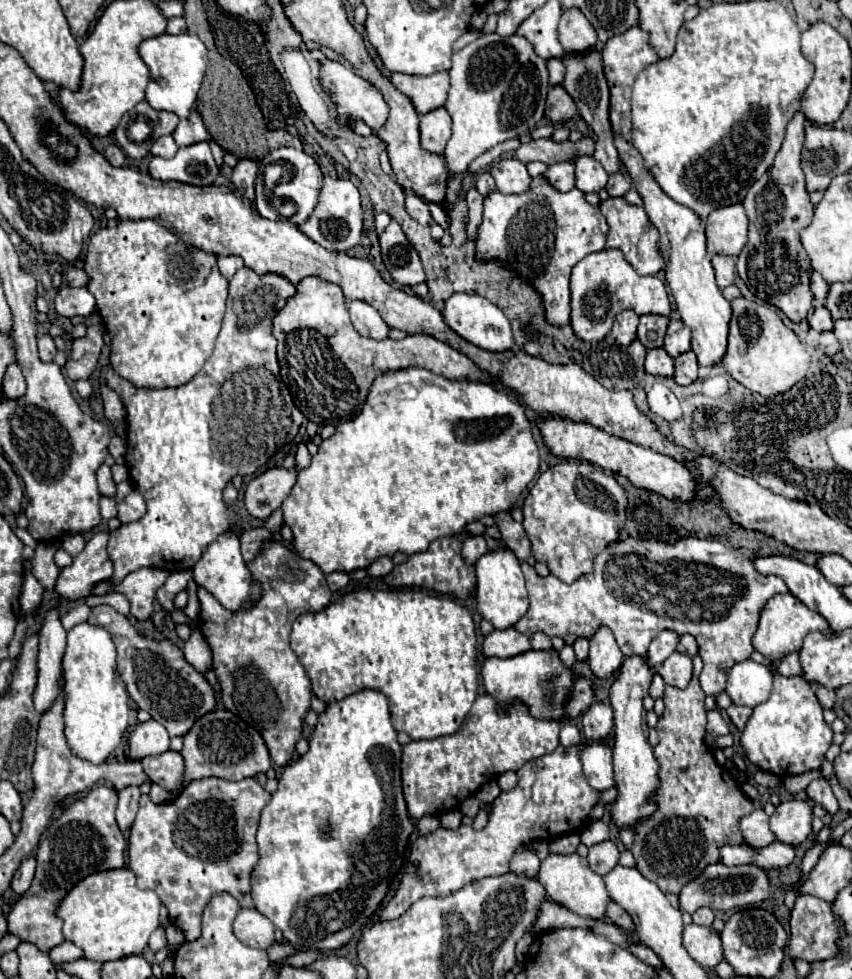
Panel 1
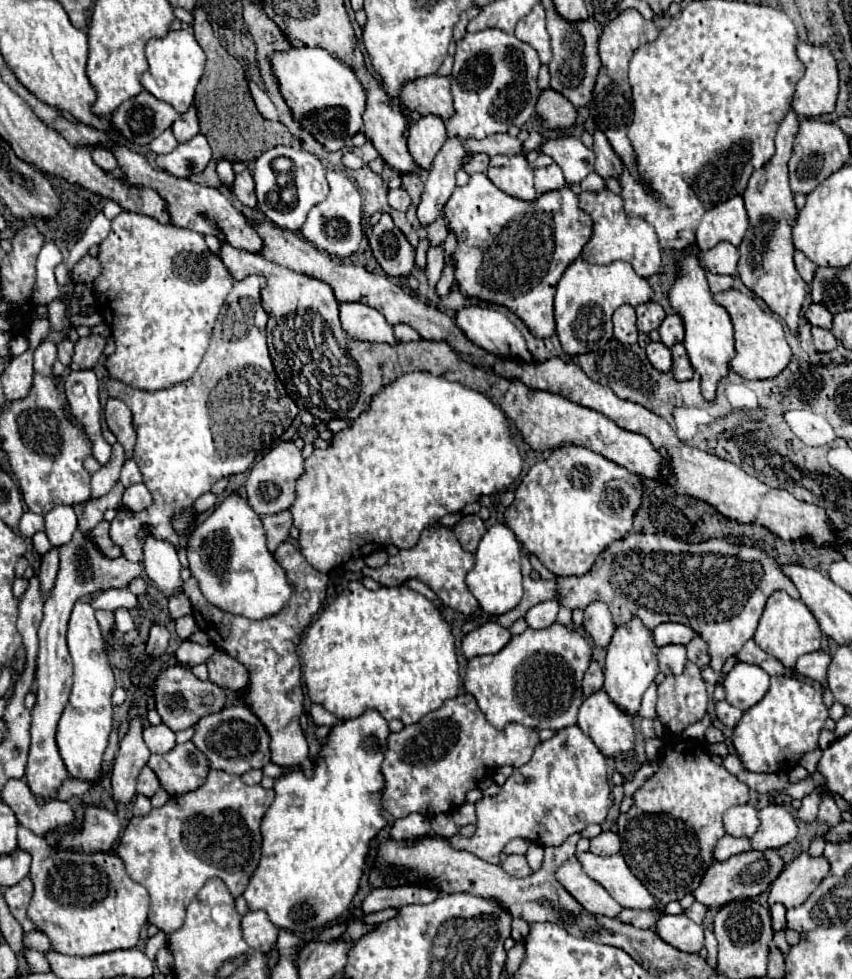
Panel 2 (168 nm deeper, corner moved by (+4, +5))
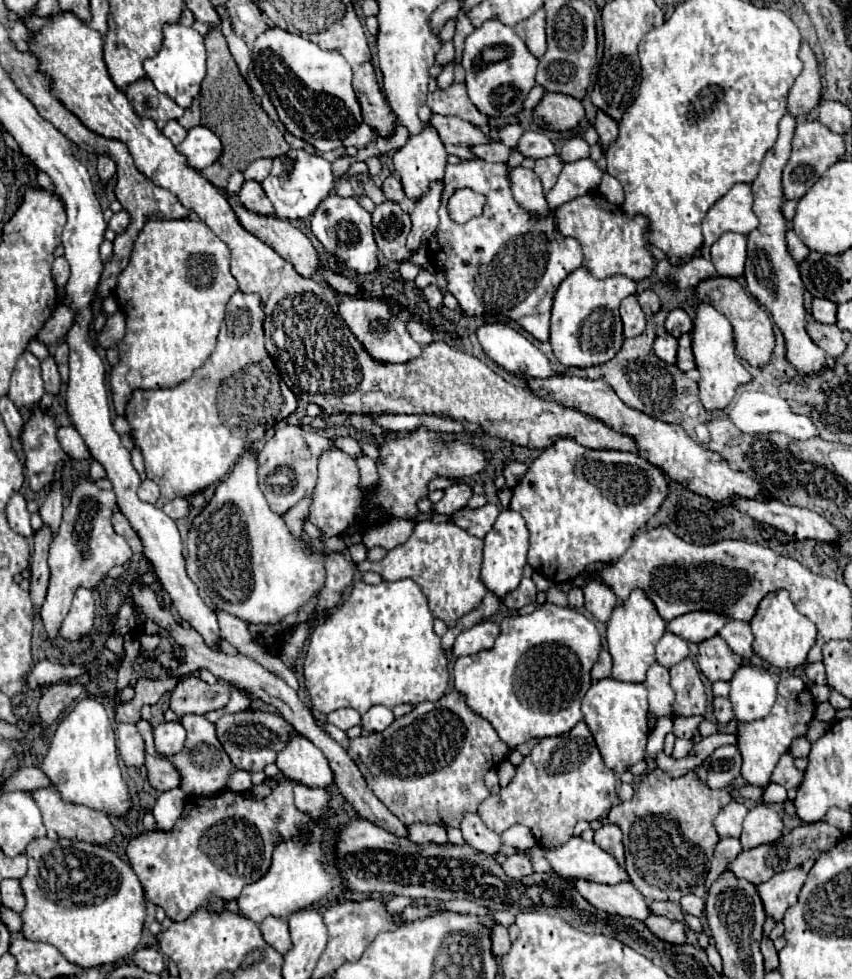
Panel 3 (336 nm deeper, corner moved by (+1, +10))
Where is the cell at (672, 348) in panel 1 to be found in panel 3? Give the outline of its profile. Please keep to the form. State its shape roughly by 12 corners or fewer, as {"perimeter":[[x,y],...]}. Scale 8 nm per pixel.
{"perimeter":[[681,308],[669,312],[665,330],[679,338],[693,330],[693,320]]}

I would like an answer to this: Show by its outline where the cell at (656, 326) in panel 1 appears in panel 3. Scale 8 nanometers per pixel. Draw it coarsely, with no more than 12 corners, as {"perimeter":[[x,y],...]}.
{"perimeter":[[653,290],[639,292],[647,316],[659,312],[661,302]]}

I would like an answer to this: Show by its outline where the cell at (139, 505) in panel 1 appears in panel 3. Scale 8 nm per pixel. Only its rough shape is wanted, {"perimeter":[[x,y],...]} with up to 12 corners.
{"perimeter":[[143,480],[139,498],[155,504],[159,486],[153,480]]}

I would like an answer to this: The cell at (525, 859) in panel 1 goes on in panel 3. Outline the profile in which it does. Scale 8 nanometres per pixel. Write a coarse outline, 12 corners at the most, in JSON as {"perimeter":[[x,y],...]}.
{"perimeter":[[513,854],[503,862],[509,878],[533,874],[529,858]]}

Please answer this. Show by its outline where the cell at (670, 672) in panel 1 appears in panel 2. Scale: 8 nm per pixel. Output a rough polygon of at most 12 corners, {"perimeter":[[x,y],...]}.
{"perimeter":[[666,645],[658,653],[664,675],[680,675],[686,665],[684,645]]}

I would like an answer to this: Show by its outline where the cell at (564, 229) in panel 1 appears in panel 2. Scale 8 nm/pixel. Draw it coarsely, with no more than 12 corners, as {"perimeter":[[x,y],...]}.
{"perimeter":[[484,173],[444,205],[456,283],[556,333],[592,219],[566,185],[522,201]]}

